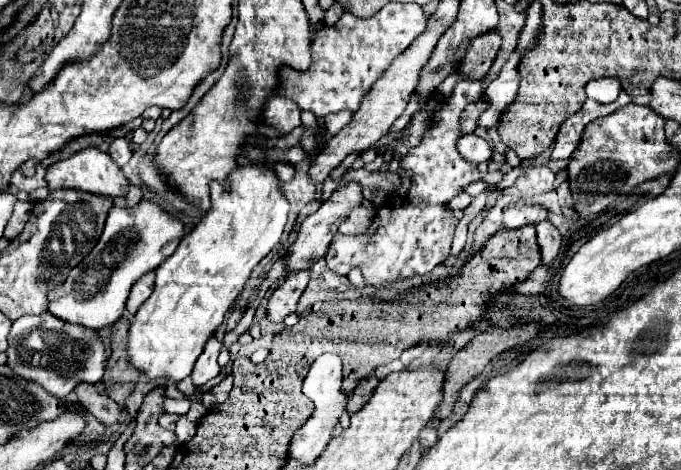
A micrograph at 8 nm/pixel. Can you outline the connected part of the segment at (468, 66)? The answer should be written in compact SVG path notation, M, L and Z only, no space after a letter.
M494 30L478 36L478 40L474 40L474 44L468 46L466 56L461 61L462 78L480 80L482 76L486 76L486 72L490 70L490 66L494 62L498 48L500 48L500 36Z

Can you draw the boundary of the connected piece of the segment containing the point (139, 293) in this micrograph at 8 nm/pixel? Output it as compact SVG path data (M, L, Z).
M148 272L146 276L142 276L134 286L132 286L132 292L128 296L128 302L126 302L126 310L130 314L136 314L136 310L142 306L142 302L152 294L152 288L154 288L154 272Z

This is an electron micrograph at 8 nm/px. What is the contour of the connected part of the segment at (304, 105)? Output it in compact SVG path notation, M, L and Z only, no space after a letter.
M388 2L370 18L358 18L352 16L352 12L344 12L334 26L316 30L316 36L310 42L312 64L308 70L300 72L290 66L278 70L278 78L282 80L278 80L276 94L288 96L302 110L310 110L318 118L340 110L356 112L372 84L386 72L392 60L424 32L426 22L424 10L416 4Z

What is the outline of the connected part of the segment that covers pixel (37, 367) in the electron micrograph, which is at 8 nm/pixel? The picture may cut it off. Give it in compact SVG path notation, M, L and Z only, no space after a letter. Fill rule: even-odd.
M44 312L40 316L22 316L20 320L12 322L10 334L8 334L8 366L18 374L24 376L24 380L32 380L40 384L48 394L64 400L78 382L100 382L104 376L104 348L108 358L108 346L96 332L68 324L50 312ZM34 342L34 348L30 346Z

